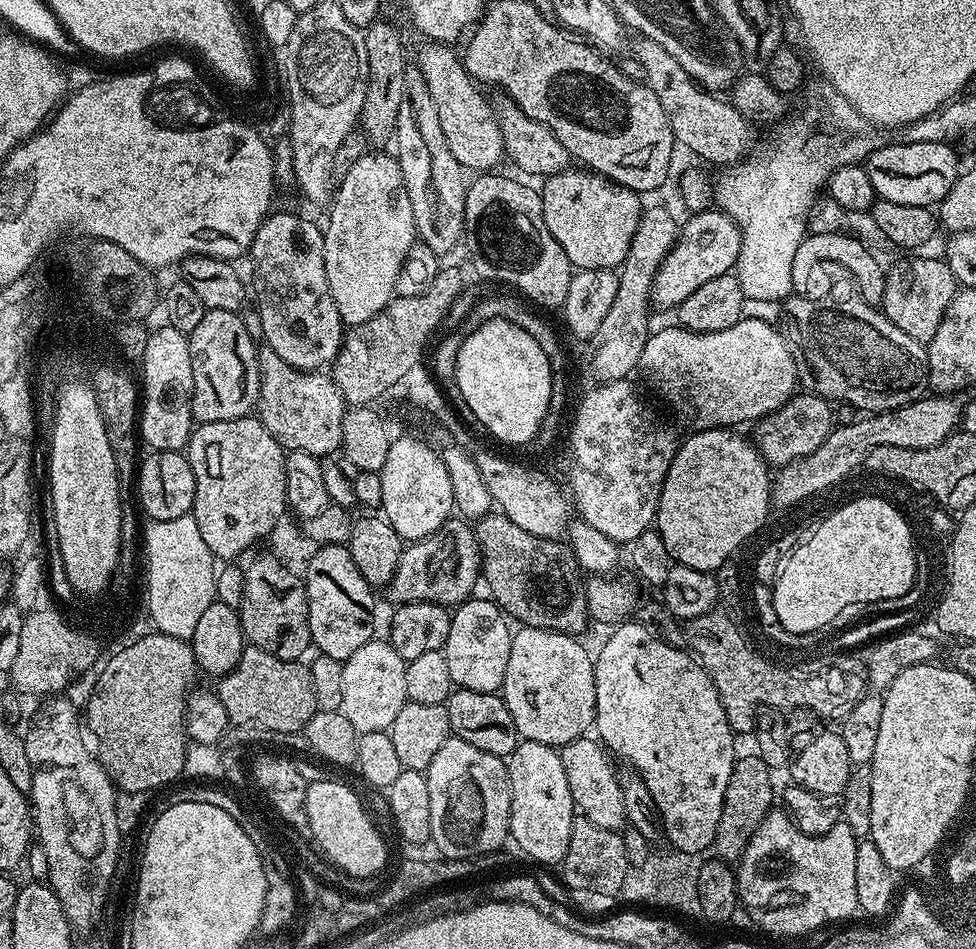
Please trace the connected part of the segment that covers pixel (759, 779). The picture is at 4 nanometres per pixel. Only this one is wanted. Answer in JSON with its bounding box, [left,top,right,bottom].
[714,754,774,862]

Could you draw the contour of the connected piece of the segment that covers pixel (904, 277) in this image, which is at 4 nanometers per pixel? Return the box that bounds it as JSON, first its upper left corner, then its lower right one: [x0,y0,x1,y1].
[882,254,958,346]

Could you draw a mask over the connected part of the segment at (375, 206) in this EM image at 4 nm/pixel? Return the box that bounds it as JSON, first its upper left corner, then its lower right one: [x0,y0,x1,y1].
[323,150,418,325]

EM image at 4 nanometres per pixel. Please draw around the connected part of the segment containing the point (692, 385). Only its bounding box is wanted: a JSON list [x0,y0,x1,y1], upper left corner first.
[641,316,798,429]

